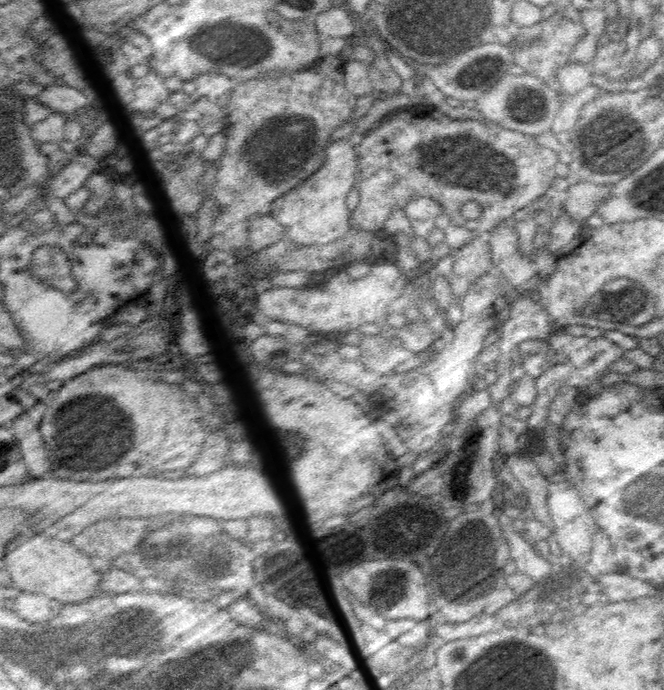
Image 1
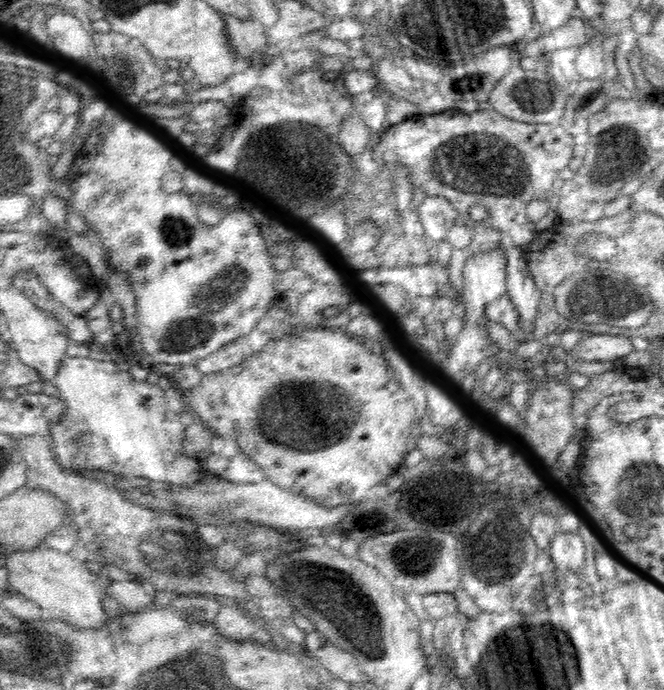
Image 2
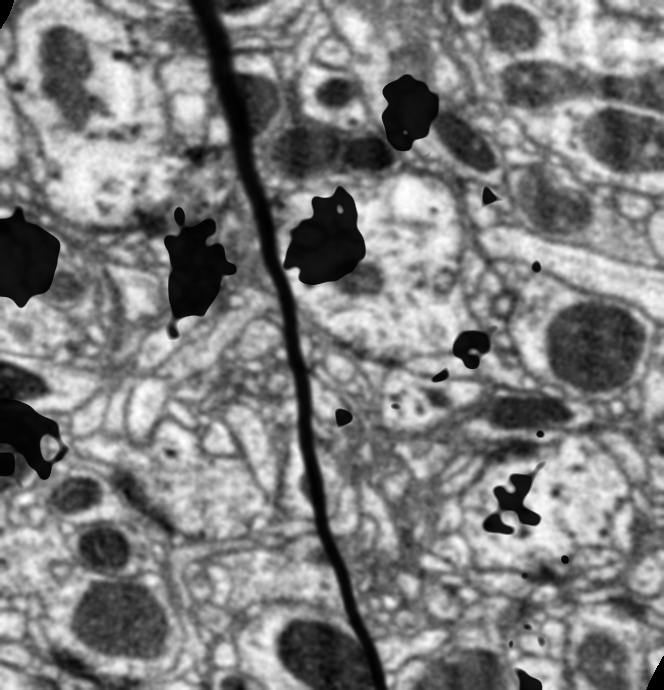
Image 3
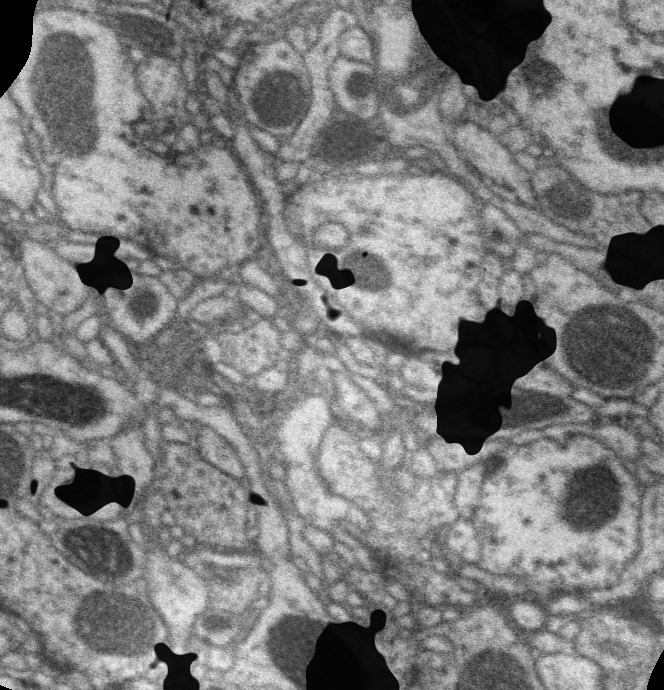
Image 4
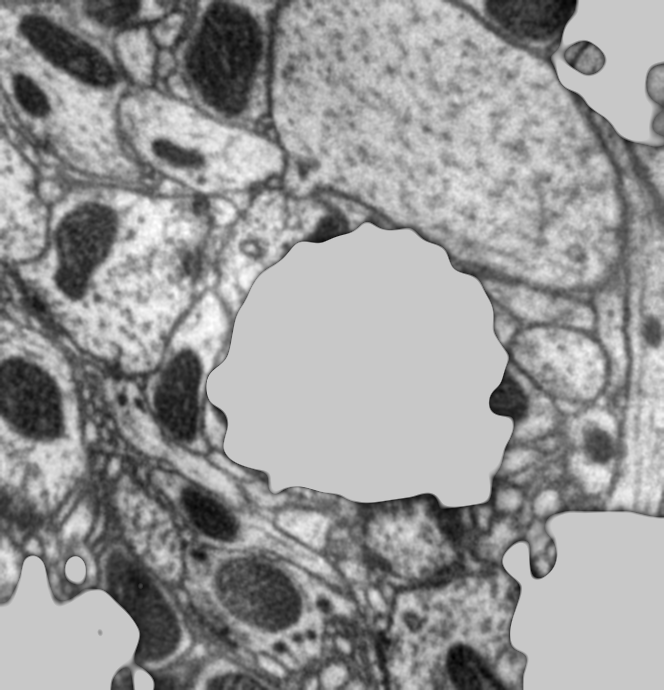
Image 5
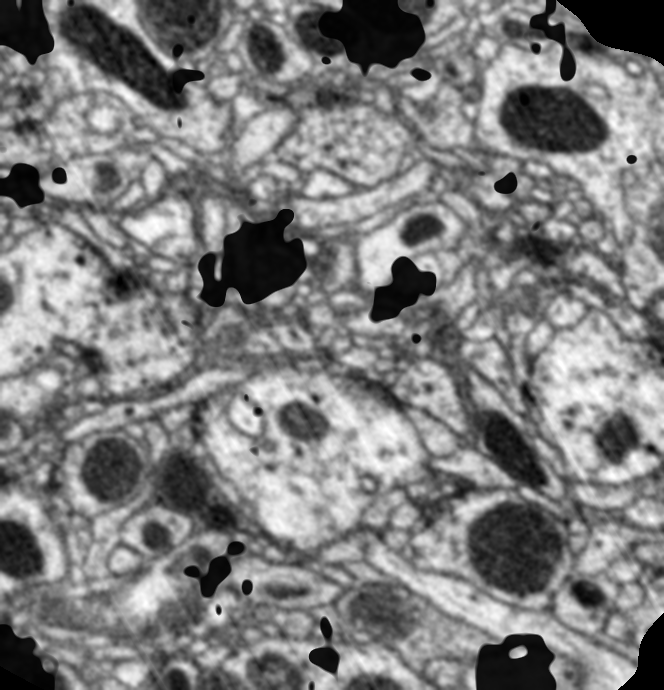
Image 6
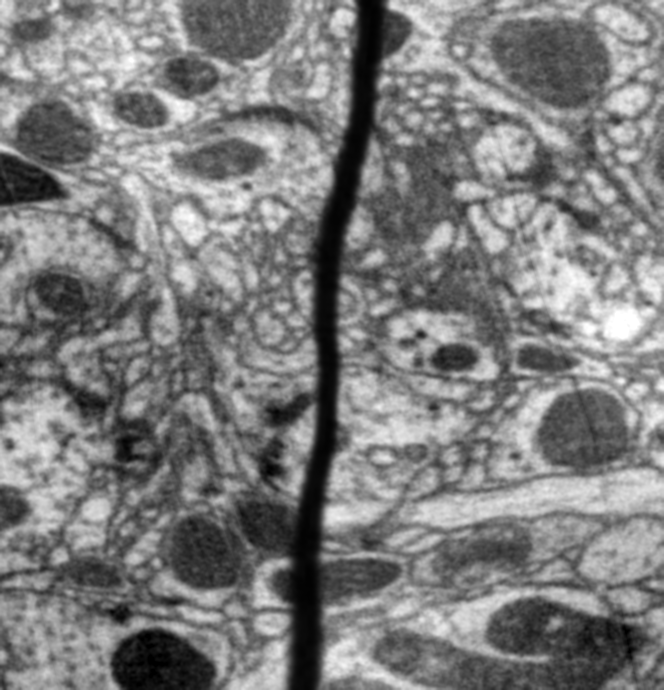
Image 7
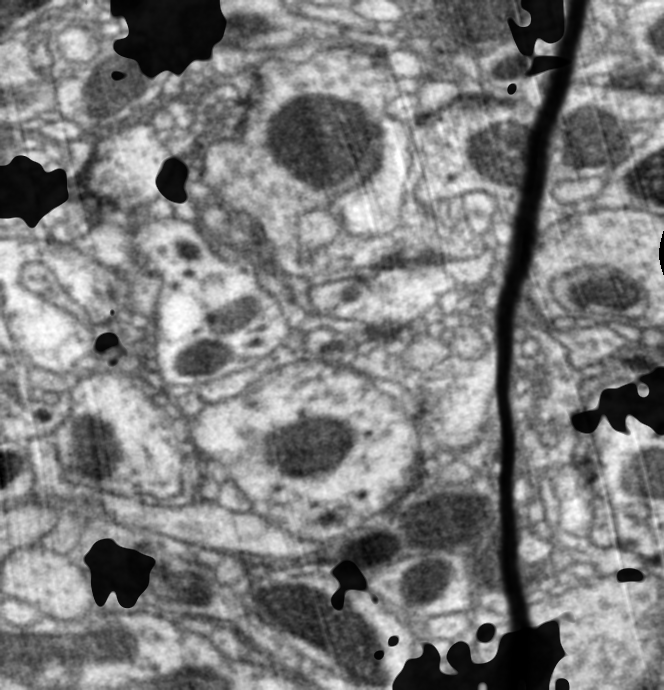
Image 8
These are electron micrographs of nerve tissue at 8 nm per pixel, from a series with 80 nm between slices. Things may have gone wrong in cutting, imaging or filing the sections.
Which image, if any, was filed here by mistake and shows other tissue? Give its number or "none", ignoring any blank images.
5

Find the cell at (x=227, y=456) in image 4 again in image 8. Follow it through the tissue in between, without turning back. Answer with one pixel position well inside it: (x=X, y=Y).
(x=478, y=208)

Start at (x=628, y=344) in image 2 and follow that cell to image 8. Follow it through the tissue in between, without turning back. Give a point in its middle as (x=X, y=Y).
(x=586, y=346)

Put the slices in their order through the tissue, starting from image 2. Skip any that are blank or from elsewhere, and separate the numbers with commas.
2, 8, 1, 7, 3, 6, 4

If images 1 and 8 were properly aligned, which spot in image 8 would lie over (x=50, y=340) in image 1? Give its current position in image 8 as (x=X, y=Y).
(x=49, y=350)

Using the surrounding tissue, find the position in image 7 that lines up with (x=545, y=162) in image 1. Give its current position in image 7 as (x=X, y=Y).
(x=128, y=157)

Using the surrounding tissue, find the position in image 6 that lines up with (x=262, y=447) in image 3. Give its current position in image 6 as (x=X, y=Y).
(x=351, y=210)

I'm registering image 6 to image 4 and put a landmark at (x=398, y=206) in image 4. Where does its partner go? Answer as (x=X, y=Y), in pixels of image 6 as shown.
(x=272, y=487)

